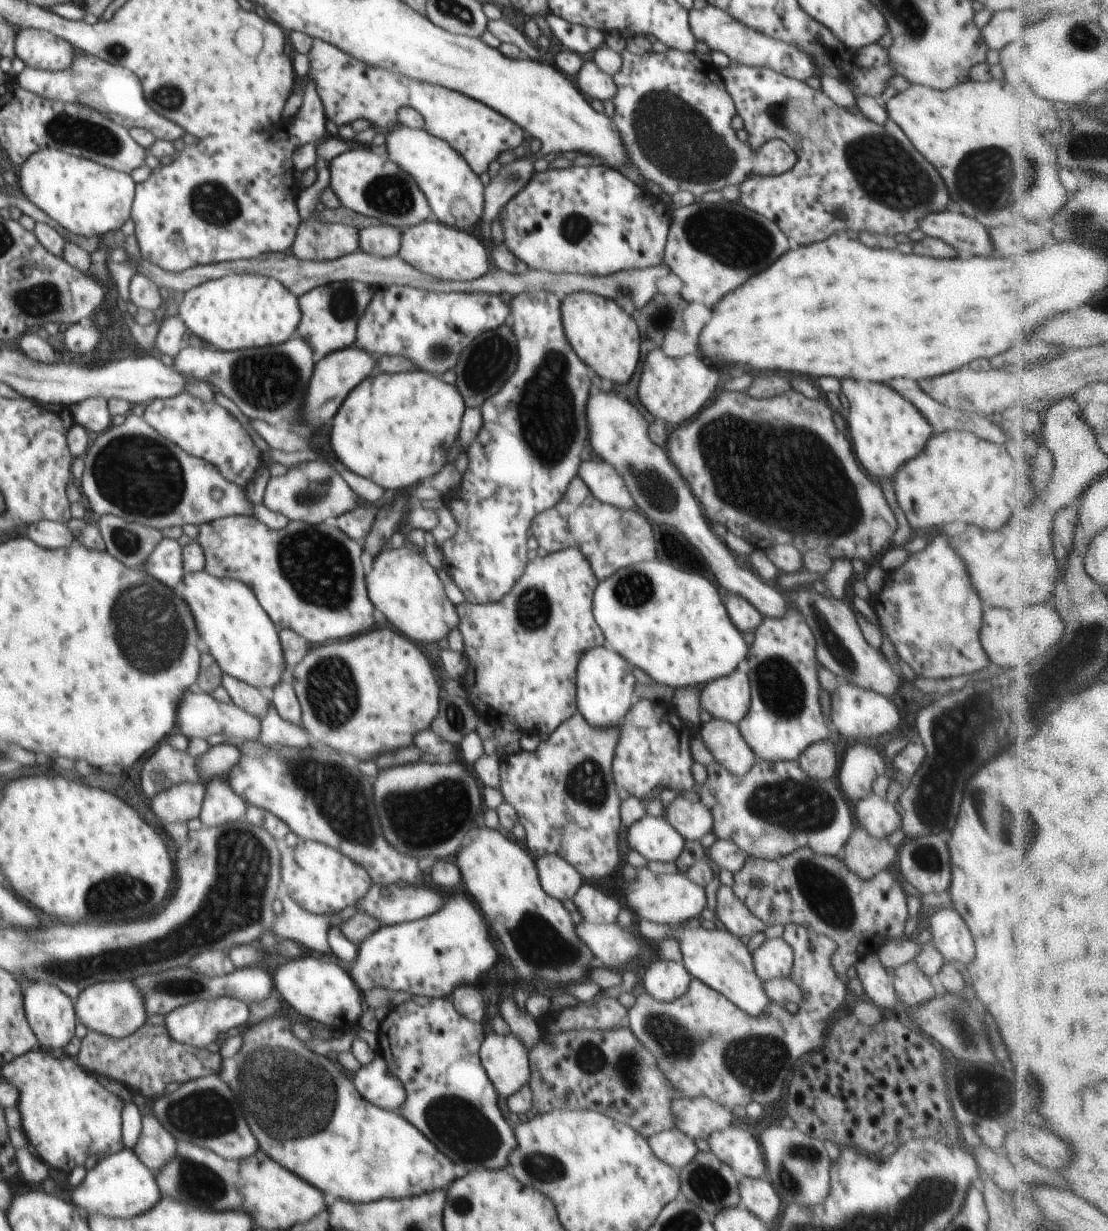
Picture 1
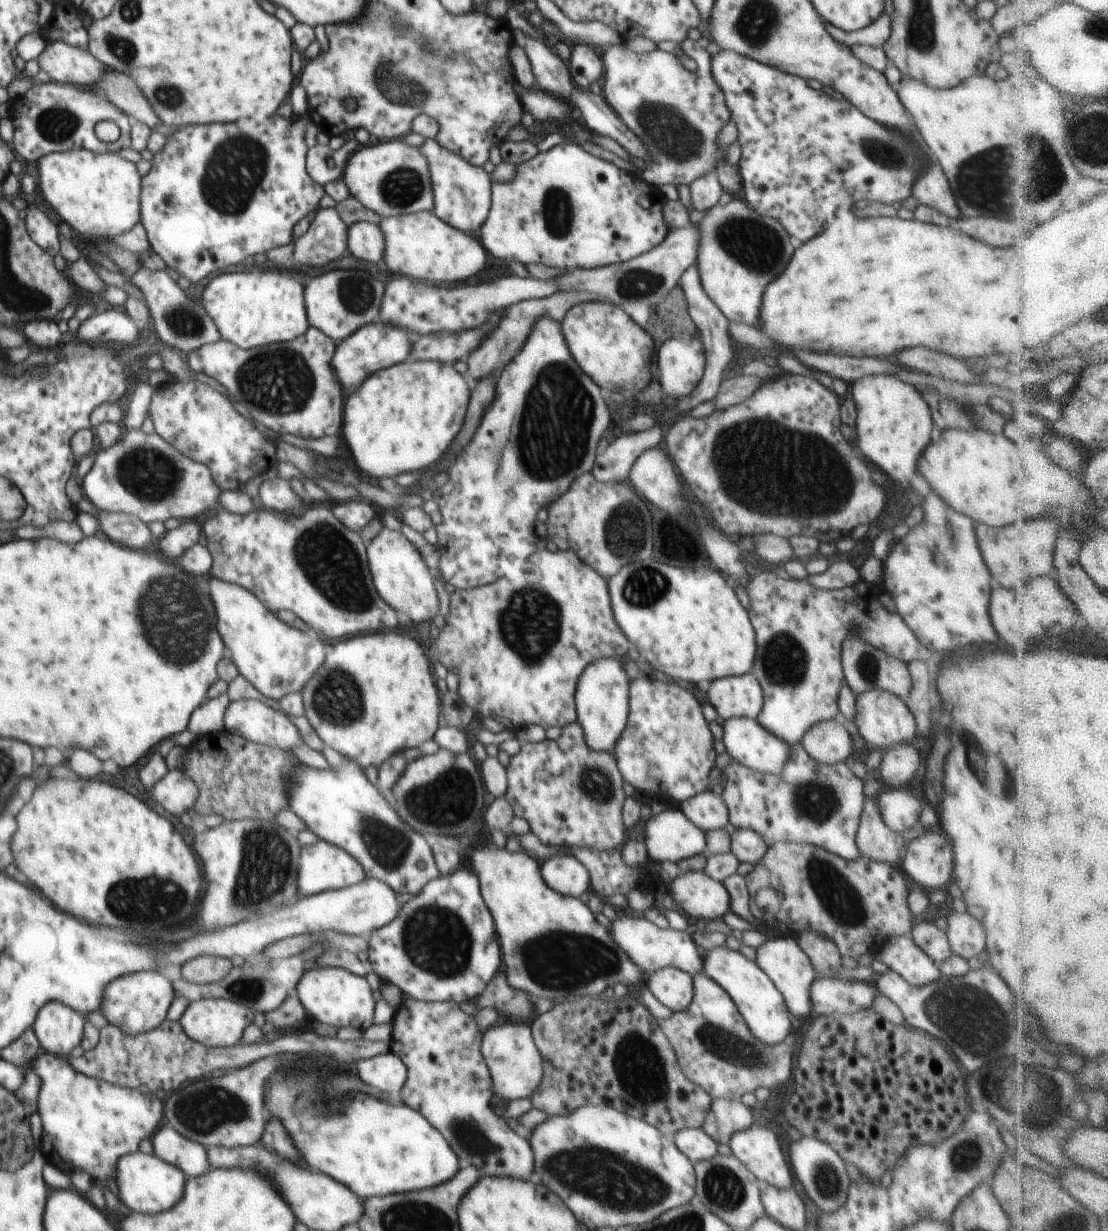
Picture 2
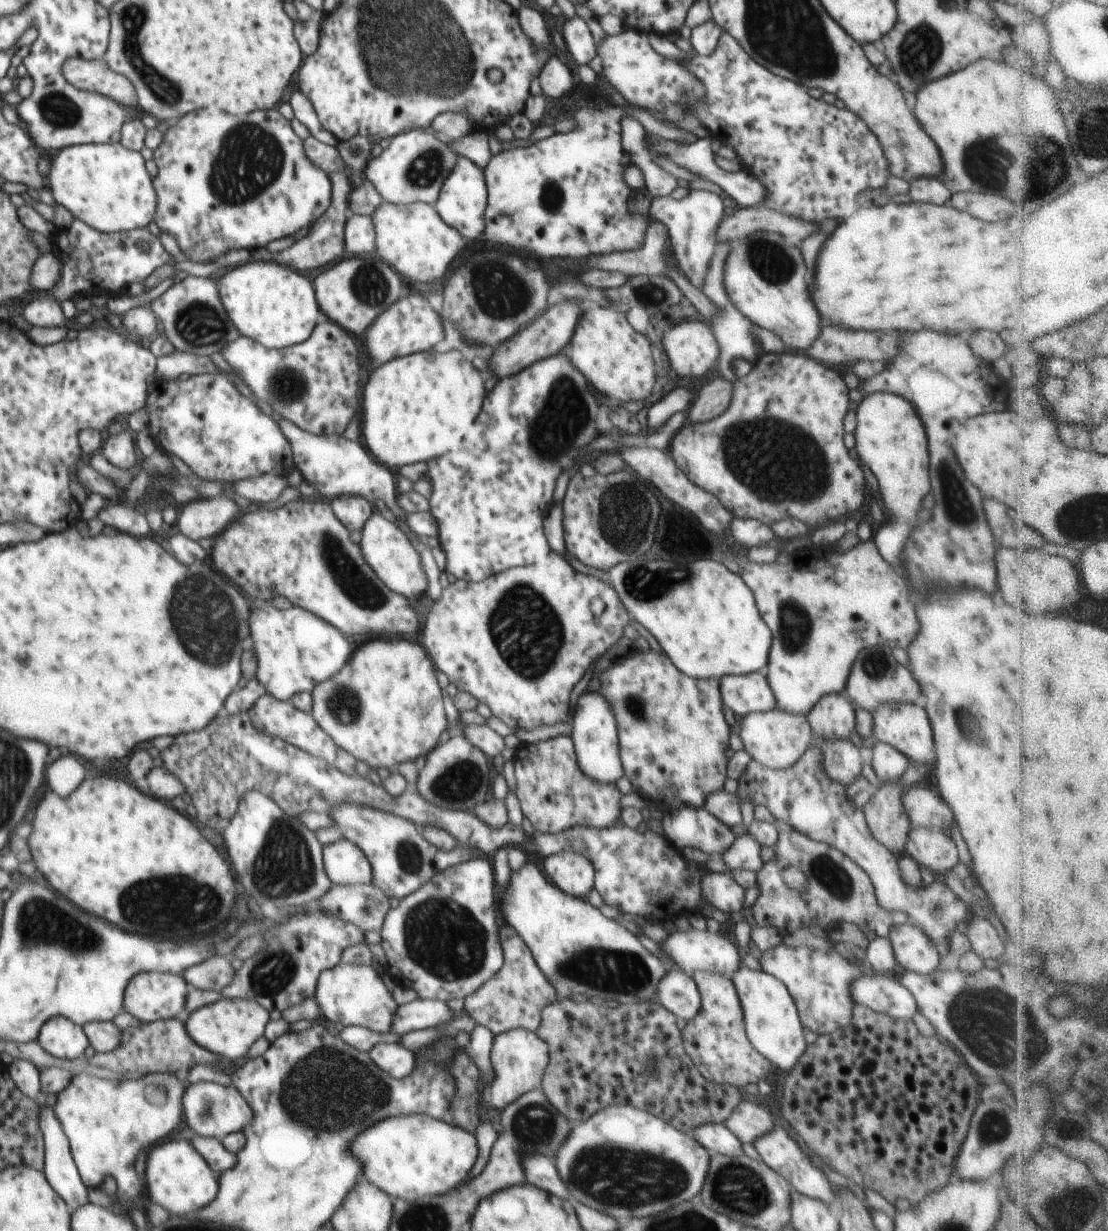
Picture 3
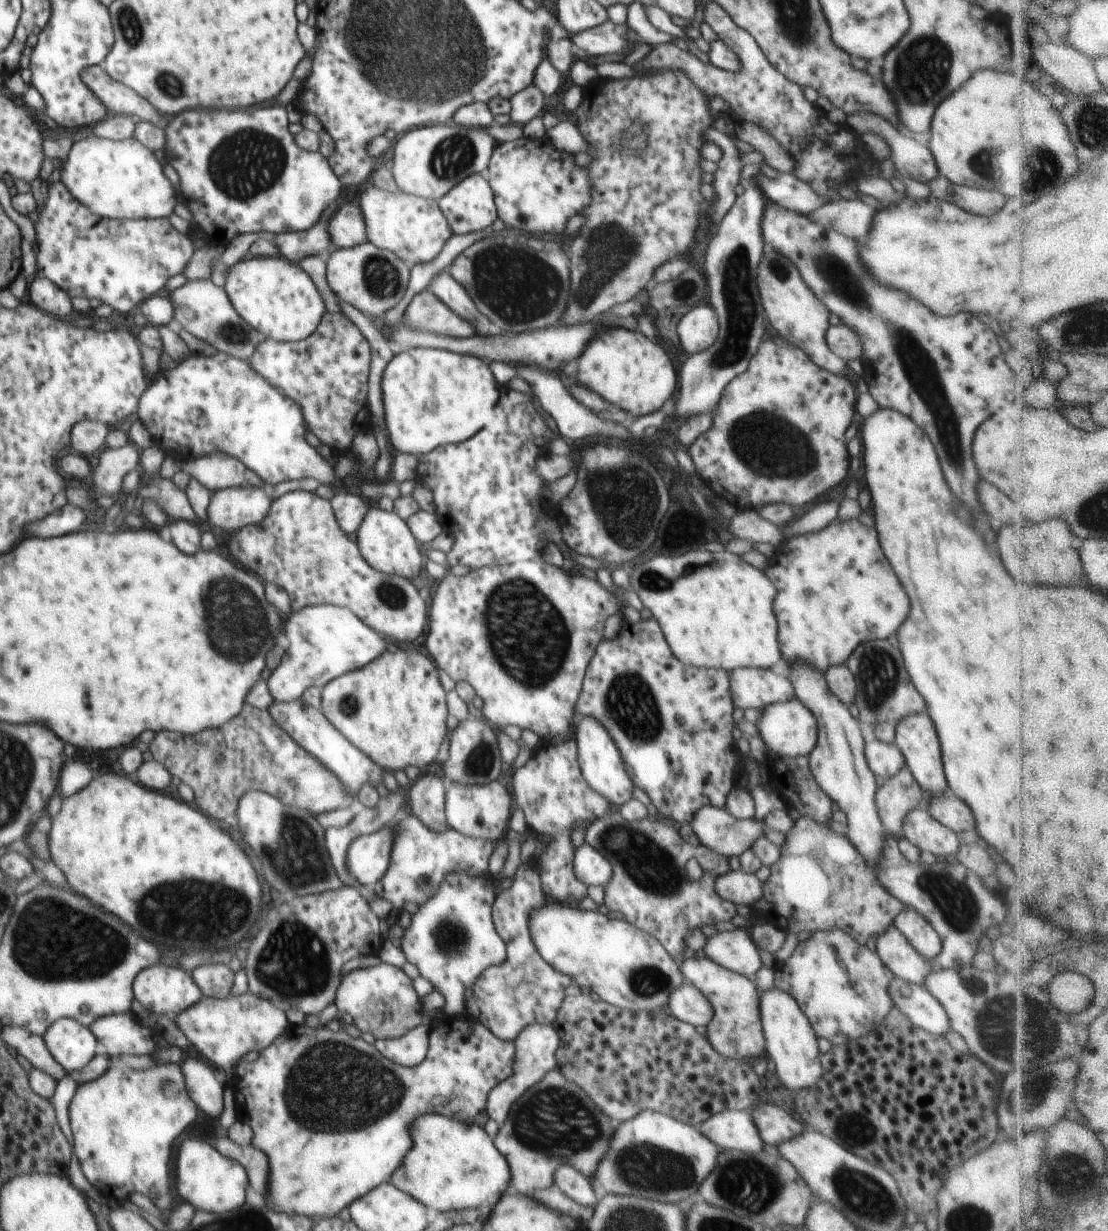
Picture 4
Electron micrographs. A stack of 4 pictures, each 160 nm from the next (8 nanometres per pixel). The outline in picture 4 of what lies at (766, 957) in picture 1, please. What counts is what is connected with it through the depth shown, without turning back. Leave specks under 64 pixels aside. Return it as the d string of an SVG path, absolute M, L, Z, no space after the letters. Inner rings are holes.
M832 927L827 928L826 931L814 931L814 934L806 941L799 942L792 955L786 960L776 961L773 967L774 970L774 986L780 990L790 994L795 998L798 1006L802 1009L802 1012L806 1015L806 1018L810 1021L812 1028L814 1029L817 1038L824 1038L829 1040L832 1045L843 1045L848 1040L858 1040L860 1036L864 1036L868 1030L876 1028L876 1024L888 1014L888 1010L892 1008L892 999L889 995L889 982L892 980L893 974L884 966L884 963L878 958L875 952L871 952L866 945L856 942L843 928Z

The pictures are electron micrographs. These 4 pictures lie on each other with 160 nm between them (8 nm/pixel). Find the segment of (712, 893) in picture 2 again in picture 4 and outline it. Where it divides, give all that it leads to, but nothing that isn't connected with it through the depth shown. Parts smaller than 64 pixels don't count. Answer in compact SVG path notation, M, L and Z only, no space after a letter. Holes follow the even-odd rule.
M742 869L728 871L718 876L715 882L715 891L720 898L732 904L753 908L764 894L764 887L756 875Z

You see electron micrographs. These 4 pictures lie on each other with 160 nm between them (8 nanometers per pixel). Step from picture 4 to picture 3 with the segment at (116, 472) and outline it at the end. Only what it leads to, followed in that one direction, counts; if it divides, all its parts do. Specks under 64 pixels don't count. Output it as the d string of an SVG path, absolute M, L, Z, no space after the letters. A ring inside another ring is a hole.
M124 429L118 436L109 436L102 446L102 454L116 468L122 470L135 470L136 465L140 466L142 455L139 453L133 435Z

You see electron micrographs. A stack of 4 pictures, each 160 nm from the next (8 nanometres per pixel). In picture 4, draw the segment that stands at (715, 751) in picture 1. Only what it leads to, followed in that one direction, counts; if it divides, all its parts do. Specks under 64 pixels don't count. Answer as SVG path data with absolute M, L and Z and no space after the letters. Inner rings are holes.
M798 698L765 706L758 723L755 725L762 742L769 748L768 755L786 758L806 757L816 746L817 720L810 709L804 706Z

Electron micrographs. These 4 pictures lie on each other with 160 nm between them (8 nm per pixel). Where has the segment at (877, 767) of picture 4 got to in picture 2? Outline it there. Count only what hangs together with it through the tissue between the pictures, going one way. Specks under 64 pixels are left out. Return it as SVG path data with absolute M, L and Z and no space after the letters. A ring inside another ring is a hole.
M908 743L894 745L885 748L882 763L876 773L884 778L883 782L887 786L892 784L894 788L900 788L902 782L906 784L916 774L918 764L918 750L914 746Z

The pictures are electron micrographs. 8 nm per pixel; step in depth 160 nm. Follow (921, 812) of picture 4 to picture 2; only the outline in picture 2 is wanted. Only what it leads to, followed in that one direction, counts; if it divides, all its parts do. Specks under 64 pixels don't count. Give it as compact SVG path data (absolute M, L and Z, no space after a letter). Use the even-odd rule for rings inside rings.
M938 828L912 840L902 860L904 872L926 892L948 886L954 867L953 846Z

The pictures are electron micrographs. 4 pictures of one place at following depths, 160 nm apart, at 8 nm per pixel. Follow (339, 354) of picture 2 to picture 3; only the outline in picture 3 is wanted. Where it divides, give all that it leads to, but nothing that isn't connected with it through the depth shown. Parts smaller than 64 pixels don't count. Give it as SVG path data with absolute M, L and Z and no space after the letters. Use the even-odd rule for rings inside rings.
M405 293L386 312L382 312L374 320L374 324L370 324L370 330L363 341L368 362L381 365L389 360L428 351L440 345L444 340L444 326L439 312L432 305L430 298Z

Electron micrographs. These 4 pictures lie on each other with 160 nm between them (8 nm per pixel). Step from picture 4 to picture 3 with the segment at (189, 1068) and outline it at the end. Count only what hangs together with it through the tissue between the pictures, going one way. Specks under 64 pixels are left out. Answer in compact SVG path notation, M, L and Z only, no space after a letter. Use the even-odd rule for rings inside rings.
M216 1082L190 1084L188 1088L185 1088L182 1103L186 1124L199 1136L221 1140L228 1134L243 1132L244 1128L250 1125L250 1118L252 1118L252 1110L250 1110L248 1102L242 1098L242 1094L239 1094L233 1086L222 1088Z

